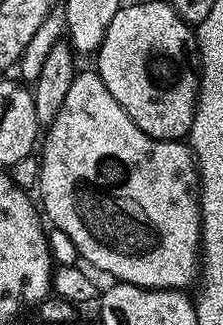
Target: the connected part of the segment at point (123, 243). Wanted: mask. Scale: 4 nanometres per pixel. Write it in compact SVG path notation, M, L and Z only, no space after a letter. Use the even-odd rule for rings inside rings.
M76 72L73 87L69 87L69 95L65 95L65 103L61 107L61 111L57 111L57 119L53 119L46 126L45 136L41 141L41 179L39 180L37 197L41 202L41 209L46 220L48 222L51 220L50 224L54 228L65 231L65 235L69 235L76 254L82 260L84 257L88 261L86 264L92 270L100 269L101 272L116 277L114 279L116 282L136 285L142 289L181 289L187 291L190 290L191 284L193 284L192 286L196 284L201 273L201 242L199 236L203 230L203 216L199 210L199 198L197 196L195 154L192 153L190 144L183 141L162 141L145 135L145 131L141 131L141 127L137 127L137 123L133 123L133 119L129 119L125 107L121 107L121 103L117 103L117 99L113 99L113 95L109 95L109 87L105 87L105 83L99 77L98 72Z

